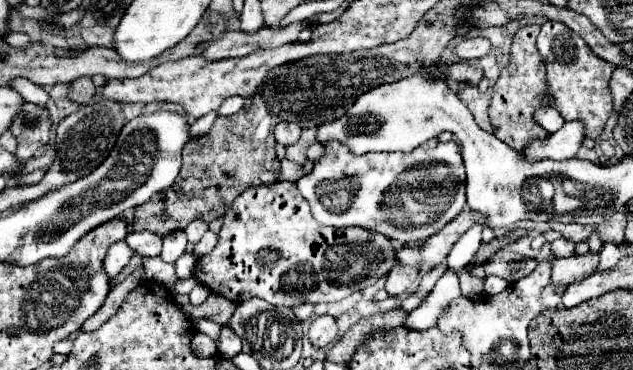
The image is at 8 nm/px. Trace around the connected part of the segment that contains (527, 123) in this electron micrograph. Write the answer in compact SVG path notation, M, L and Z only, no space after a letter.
M525 25L523 29L519 29L515 33L509 63L501 71L501 75L495 83L493 99L491 99L491 107L489 107L489 117L491 117L495 137L505 141L515 151L521 151L529 141L533 141L537 137L547 137L547 133L543 129L539 129L539 125L533 119L533 113L539 107L549 107L545 65L537 51L537 45L535 45L537 35L539 35L539 25Z

